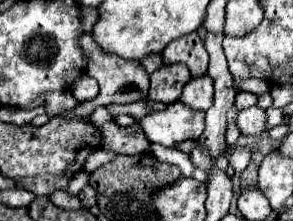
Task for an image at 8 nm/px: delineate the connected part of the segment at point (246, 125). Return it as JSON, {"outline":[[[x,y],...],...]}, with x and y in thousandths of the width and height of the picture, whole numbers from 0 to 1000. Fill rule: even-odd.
{"outline":[[[881,475],[812,502],[805,566],[826,593],[826,611],[881,611],[881,602],[894,602],[901,557],[908,557],[908,511]]]}

